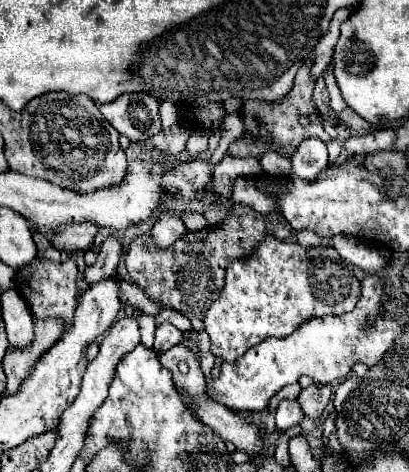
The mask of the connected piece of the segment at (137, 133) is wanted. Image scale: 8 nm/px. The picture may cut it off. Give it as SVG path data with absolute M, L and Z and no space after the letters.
M126 93L110 103L98 103L106 121L130 141L146 141L162 131L158 107L158 99L148 93Z

